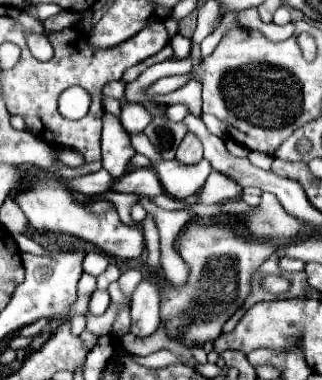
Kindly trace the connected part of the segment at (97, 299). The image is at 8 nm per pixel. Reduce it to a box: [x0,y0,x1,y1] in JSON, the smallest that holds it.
[89,291,109,315]

